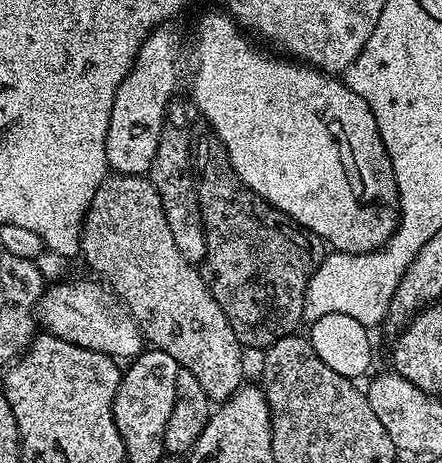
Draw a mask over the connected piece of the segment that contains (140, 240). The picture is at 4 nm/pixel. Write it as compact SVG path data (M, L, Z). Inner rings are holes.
M112 173L102 181L102 185L98 185L84 214L84 225L80 228L80 255L101 275L99 278L110 291L112 286L111 294L123 304L127 314L139 323L145 340L155 350L170 353L170 357L174 357L183 370L194 373L194 377L198 377L198 385L206 389L209 399L229 399L242 386L245 378L240 338L234 329L230 329L230 321L226 321L222 305L214 301L203 274L188 263L182 253L178 253L170 225L166 225L162 197L158 197L158 189L154 189L151 179L142 175Z

